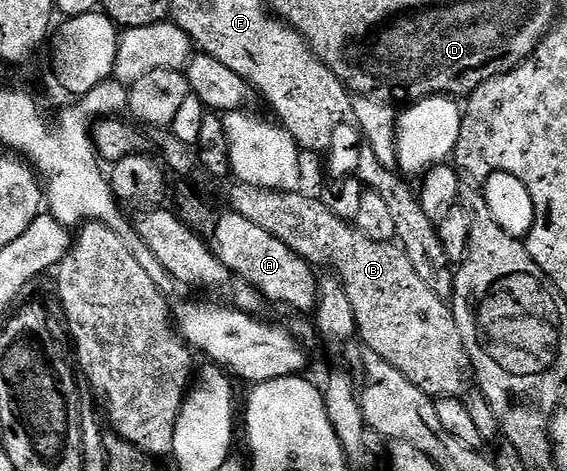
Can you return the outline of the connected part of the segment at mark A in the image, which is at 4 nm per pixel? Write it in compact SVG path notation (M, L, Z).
M228 209L222 211L213 223L213 236L207 239L213 255L219 257L237 279L250 283L270 304L282 303L293 311L312 312L317 306L319 279L316 274L313 276L311 264L283 245L279 237L271 237L271 233L259 229L259 225L251 225L247 217L239 217Z

